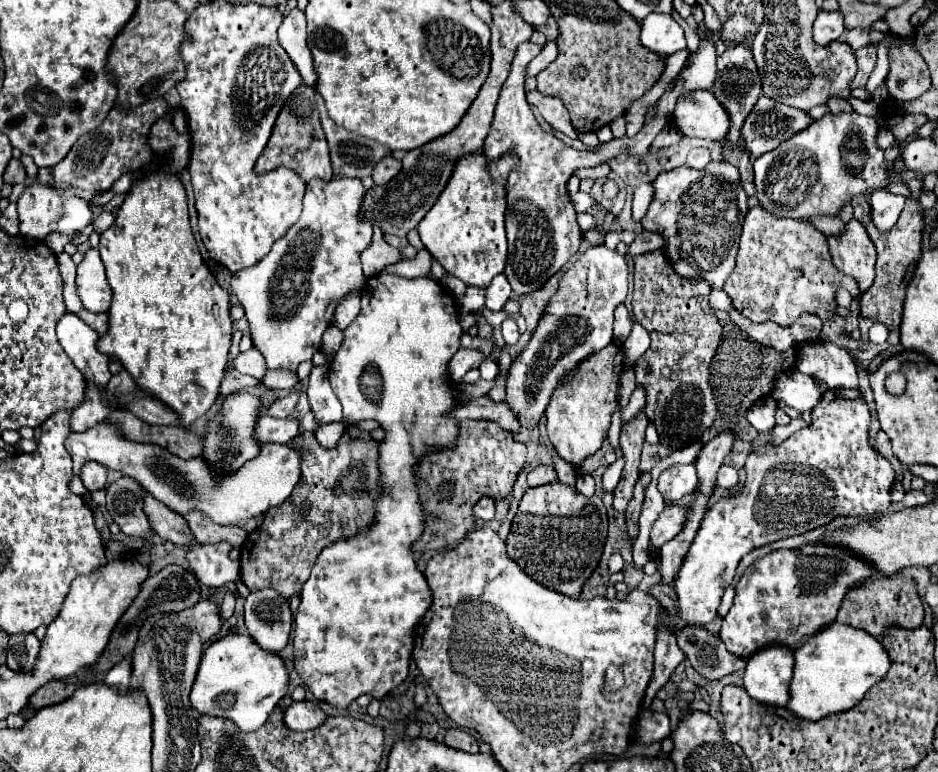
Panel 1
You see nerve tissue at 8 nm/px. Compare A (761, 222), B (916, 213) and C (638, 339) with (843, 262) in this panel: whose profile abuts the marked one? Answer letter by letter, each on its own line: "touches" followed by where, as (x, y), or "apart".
A: touches (838, 268)
B: touches (876, 256)
C: apart

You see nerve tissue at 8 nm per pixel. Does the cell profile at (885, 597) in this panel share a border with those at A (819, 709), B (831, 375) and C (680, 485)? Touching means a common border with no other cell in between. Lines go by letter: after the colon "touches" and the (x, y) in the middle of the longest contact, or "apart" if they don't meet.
A: touches (858, 628)
B: apart
C: apart

